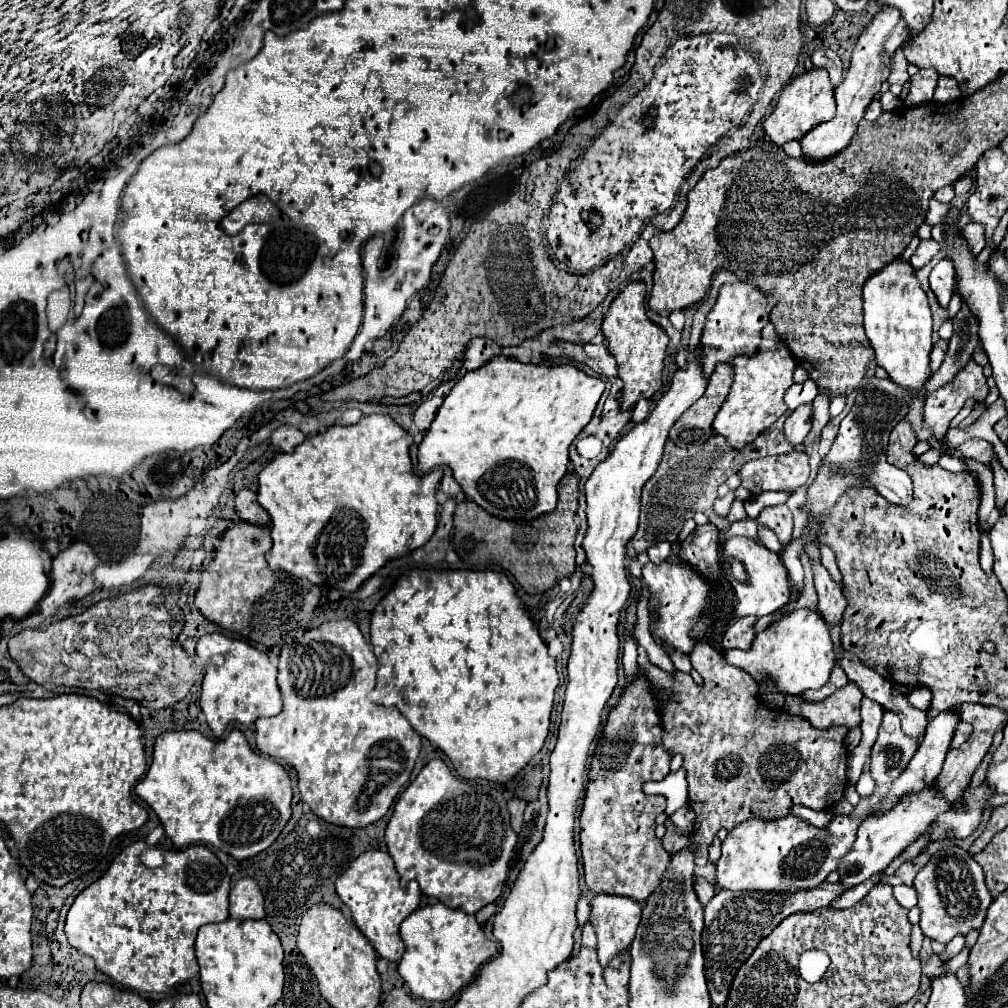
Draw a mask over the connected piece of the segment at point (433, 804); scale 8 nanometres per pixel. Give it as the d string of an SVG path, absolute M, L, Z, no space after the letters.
M433 759L395 803L385 843L403 887L415 879L421 893L475 915L501 895L517 835L509 825L505 799L497 787L461 781L441 759Z

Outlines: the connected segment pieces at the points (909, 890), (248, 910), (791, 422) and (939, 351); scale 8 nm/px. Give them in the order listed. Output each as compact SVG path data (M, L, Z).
M895 885L895 887L893 887L893 895L895 895L895 899L897 899L905 909L911 909L913 905L917 905L917 893L915 893L913 887Z
M245 877L239 879L229 895L229 917L231 919L263 919L263 895L259 885Z
M813 403L799 405L785 421L785 437L789 437L793 445L801 445L811 431L811 419L813 419Z
M939 341L935 347L933 347L933 351L930 353L930 370L931 373L935 373L938 371L939 367L941 366L941 363L944 360L944 357L946 355L948 349L948 342L946 341Z

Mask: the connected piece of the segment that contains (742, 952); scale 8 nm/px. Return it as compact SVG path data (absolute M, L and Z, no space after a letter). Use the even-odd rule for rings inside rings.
M837 883L819 885L815 889L799 889L791 893L763 893L763 891L727 891L721 889L705 905L705 929L703 929L703 955L705 977L713 1005L723 1005L729 997L729 989L737 969L749 959L761 939L765 939L785 917L793 913L809 913L819 907L827 907L841 895Z

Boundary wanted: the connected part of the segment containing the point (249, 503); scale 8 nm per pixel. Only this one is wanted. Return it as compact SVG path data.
M243 489L235 497L235 511L241 521L253 525L269 525L269 515L257 505L257 493L251 489Z

